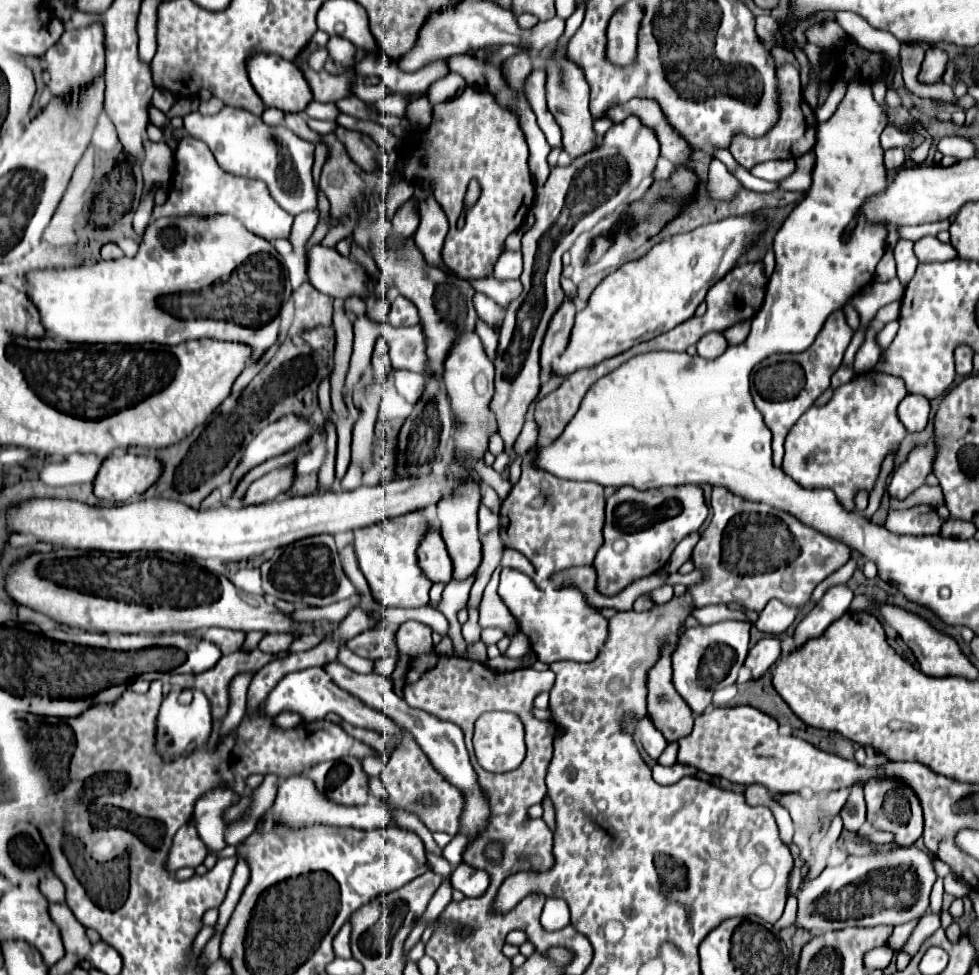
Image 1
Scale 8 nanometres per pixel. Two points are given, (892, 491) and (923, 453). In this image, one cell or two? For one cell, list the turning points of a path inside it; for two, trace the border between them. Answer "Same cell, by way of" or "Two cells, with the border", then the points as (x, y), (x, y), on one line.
Same cell, by way of (897, 480)

